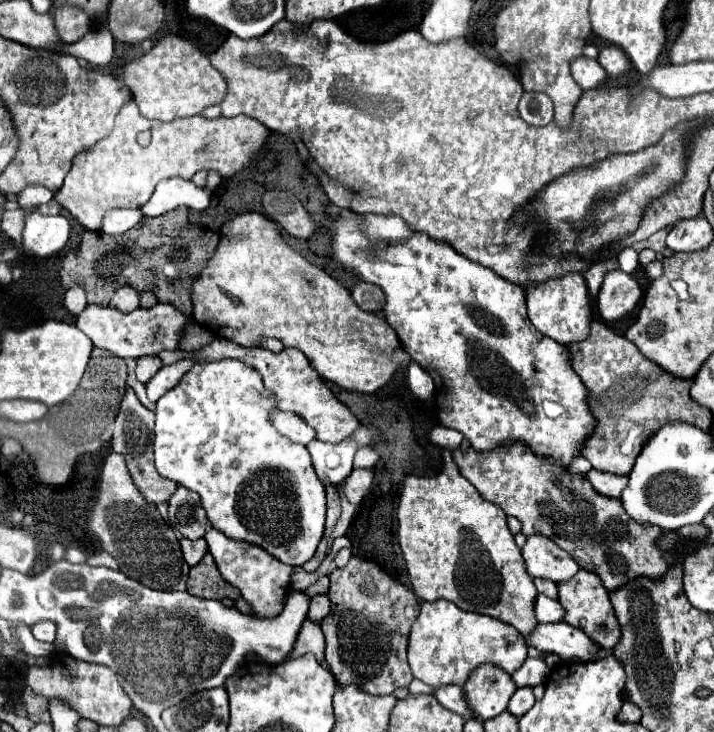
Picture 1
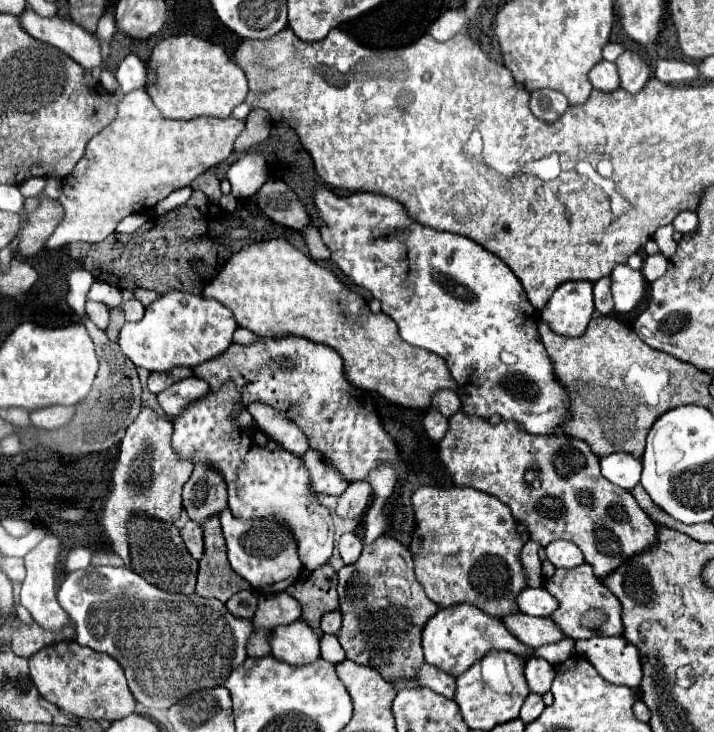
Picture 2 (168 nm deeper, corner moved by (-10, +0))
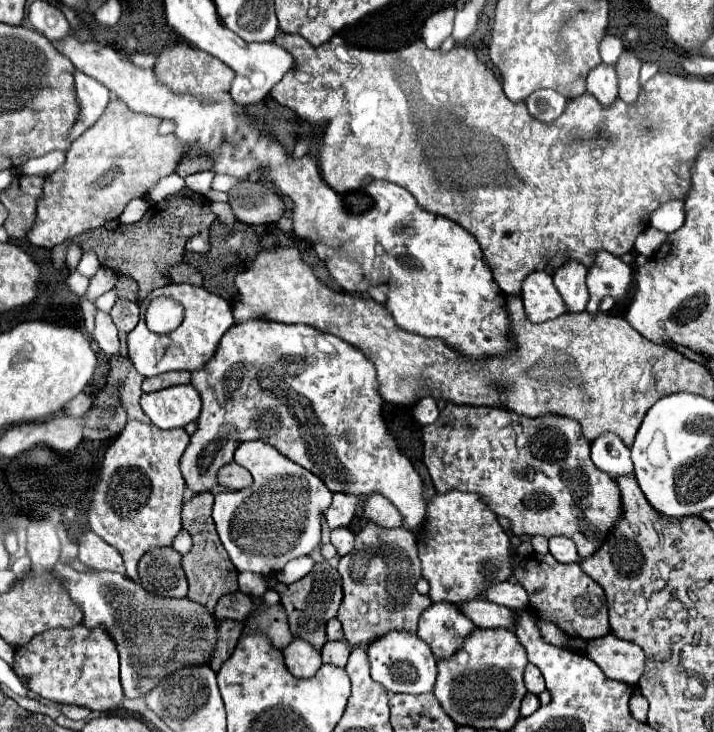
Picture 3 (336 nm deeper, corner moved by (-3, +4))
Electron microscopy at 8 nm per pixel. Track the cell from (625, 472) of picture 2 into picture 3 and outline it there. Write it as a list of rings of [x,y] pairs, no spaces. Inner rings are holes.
[[[603,433],[591,441],[591,459],[611,477],[633,473],[631,453],[615,433]]]

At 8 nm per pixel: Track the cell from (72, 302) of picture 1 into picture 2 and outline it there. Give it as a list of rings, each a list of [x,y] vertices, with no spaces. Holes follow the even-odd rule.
[[[86,301],[86,313],[90,317],[90,321],[100,327],[106,329],[108,325],[108,307],[104,303],[96,303],[96,301]]]

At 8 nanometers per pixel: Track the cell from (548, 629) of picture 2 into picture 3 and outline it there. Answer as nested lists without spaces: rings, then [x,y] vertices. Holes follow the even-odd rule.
[[[481,597],[459,603],[459,609],[477,625],[477,627],[505,627],[513,629],[515,615],[511,609],[485,601]]]

